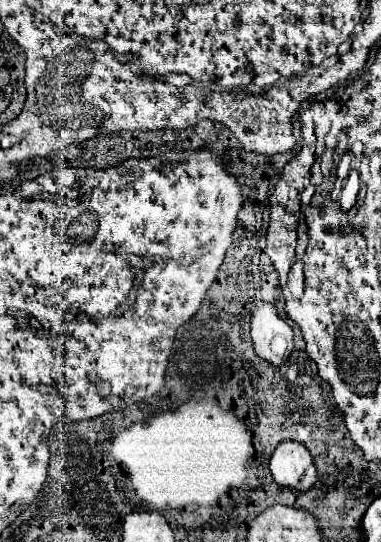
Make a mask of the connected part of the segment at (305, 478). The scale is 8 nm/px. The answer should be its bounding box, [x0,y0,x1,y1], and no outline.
[270,440,318,492]

